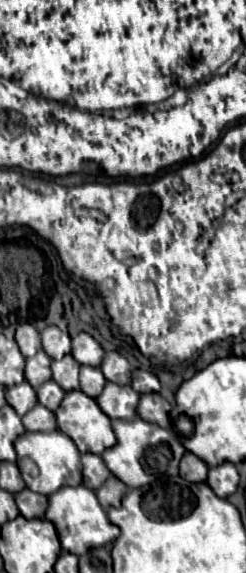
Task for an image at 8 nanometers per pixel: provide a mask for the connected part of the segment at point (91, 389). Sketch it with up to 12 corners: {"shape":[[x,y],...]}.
{"shape":[[81,367],[81,391],[97,399],[107,379],[99,367]]}

